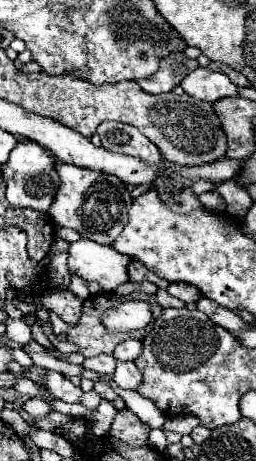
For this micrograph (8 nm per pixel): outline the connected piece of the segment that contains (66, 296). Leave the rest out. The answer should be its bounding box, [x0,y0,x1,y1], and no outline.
[44,290,80,326]

